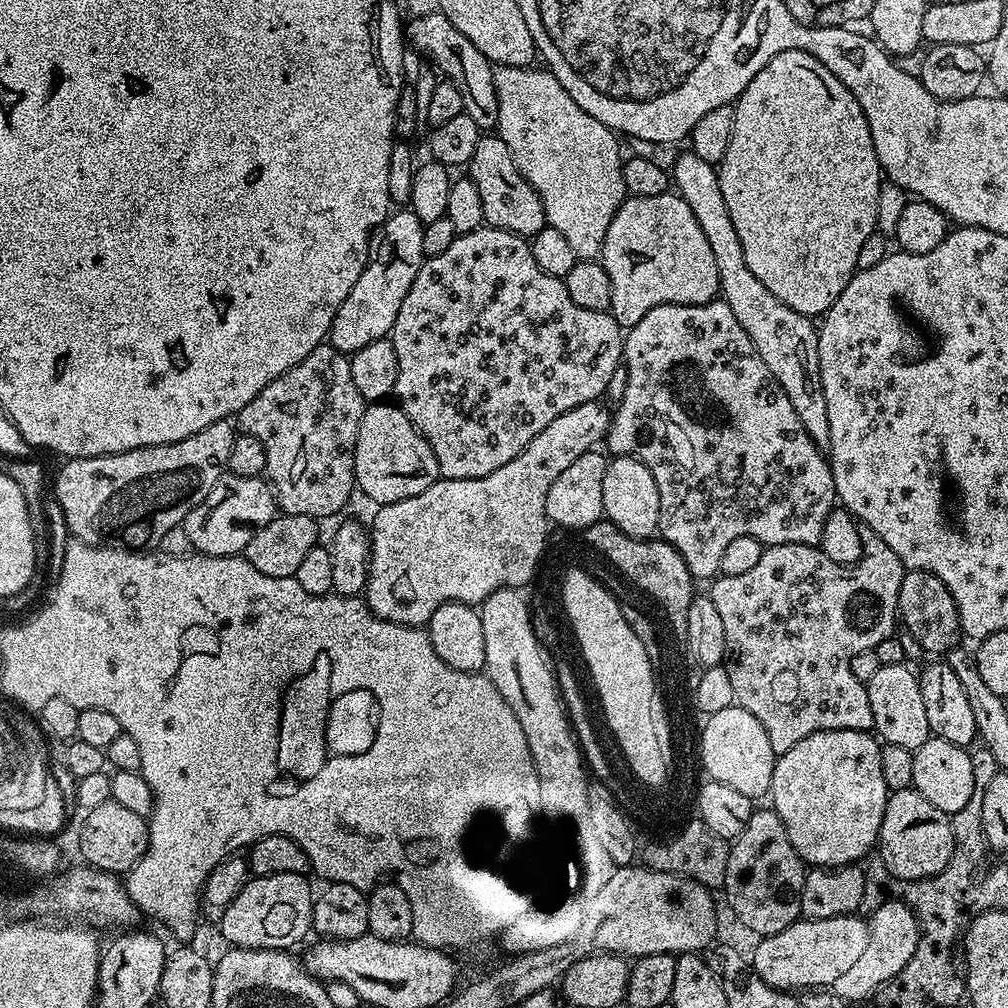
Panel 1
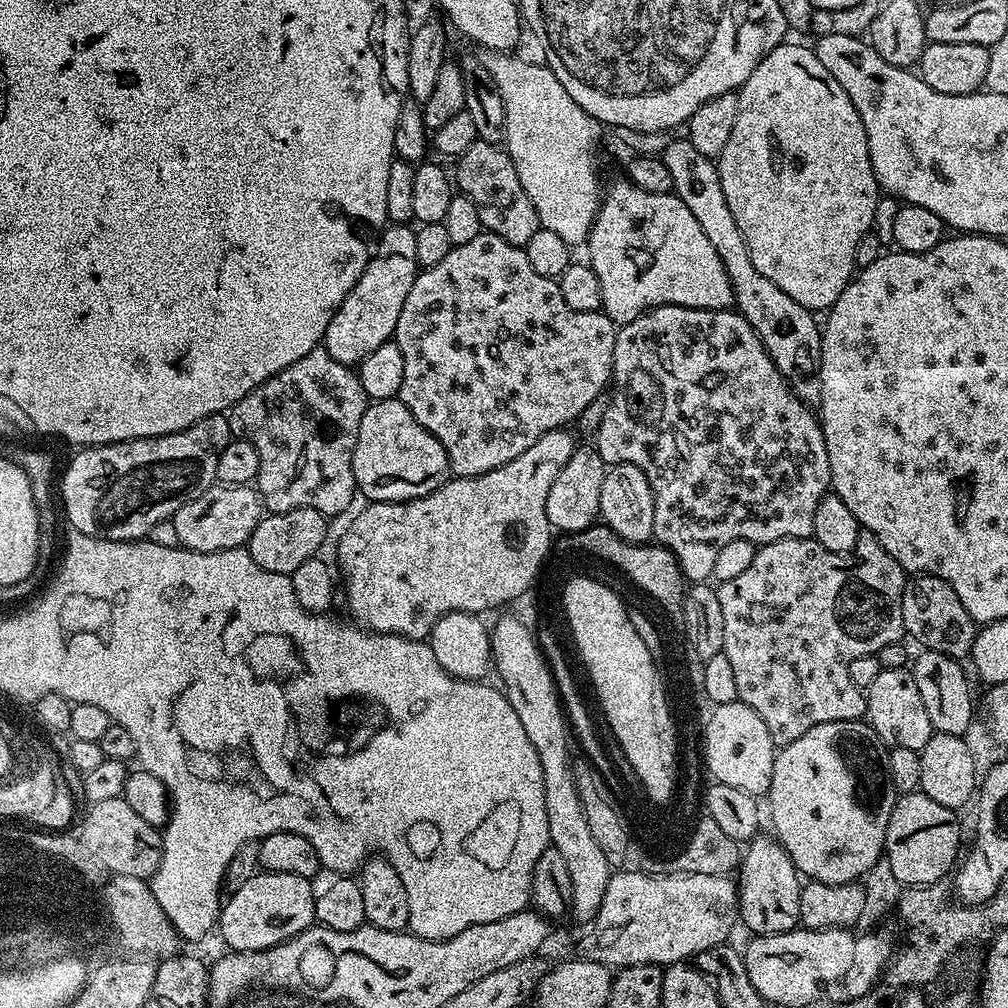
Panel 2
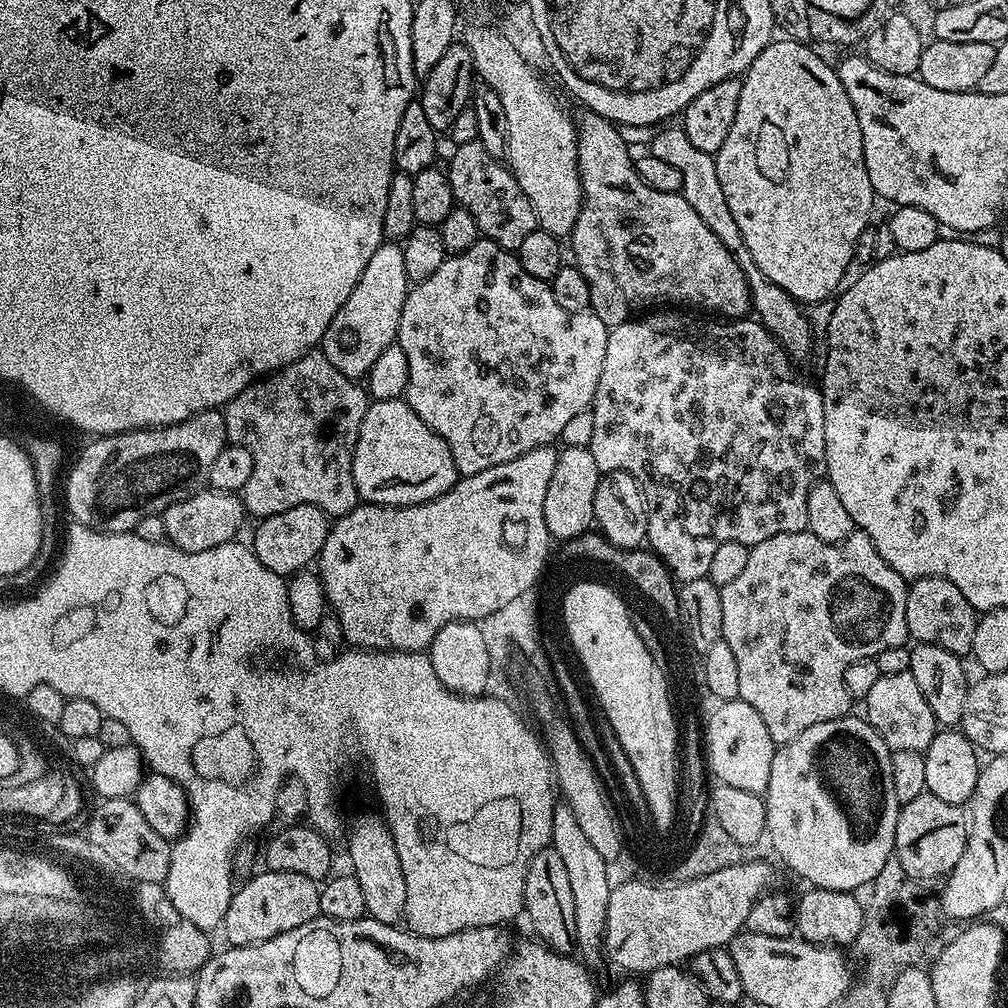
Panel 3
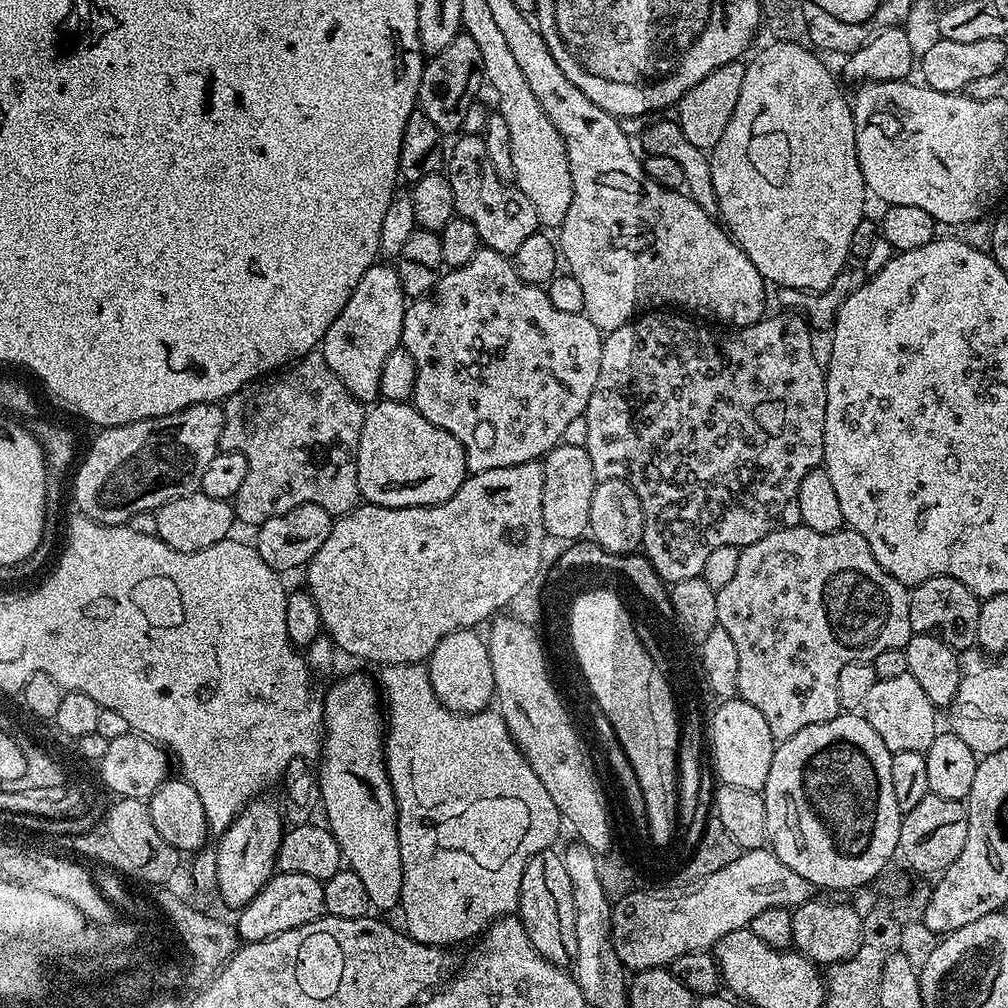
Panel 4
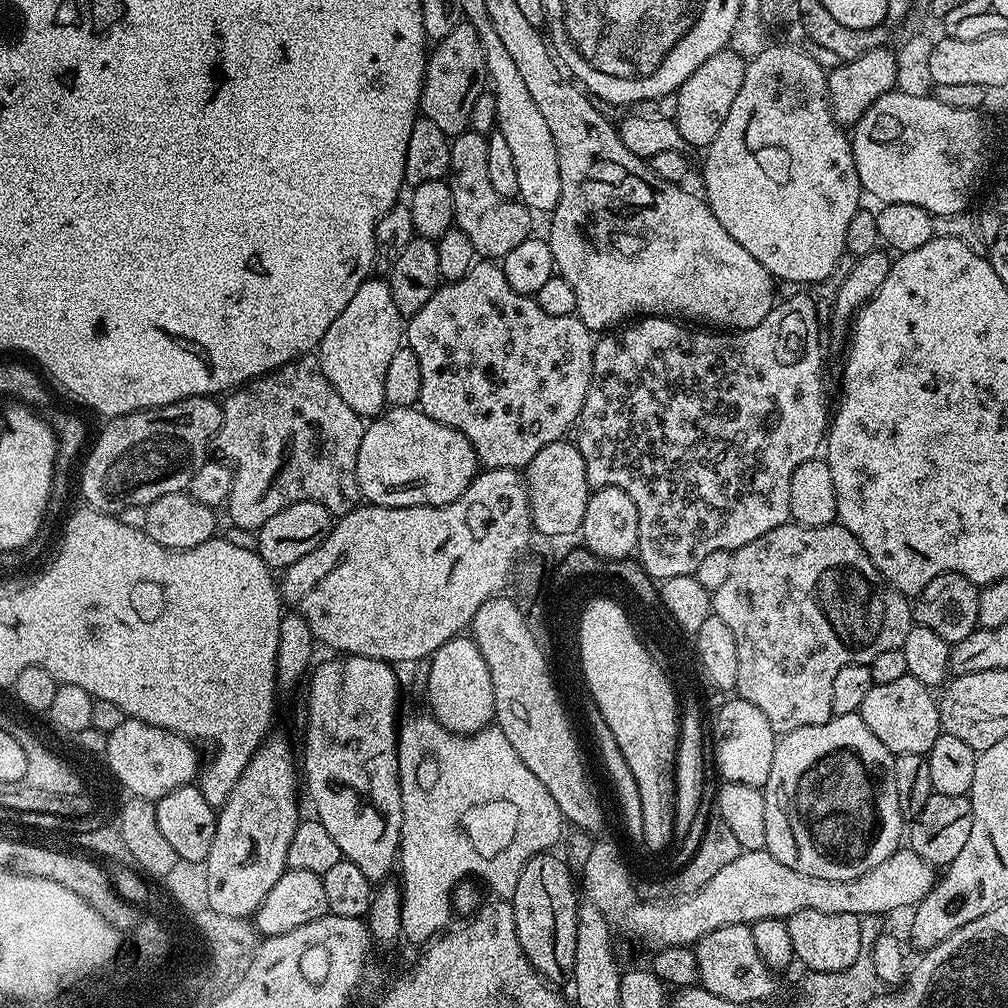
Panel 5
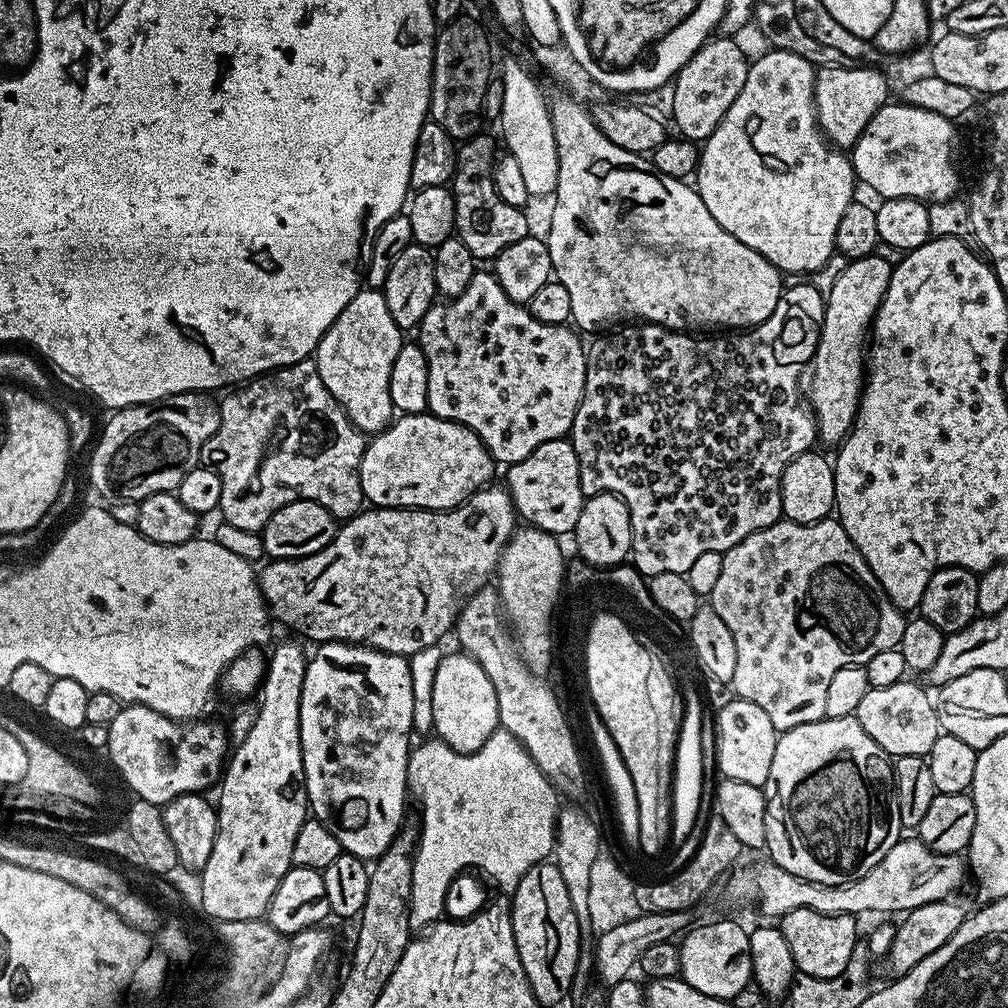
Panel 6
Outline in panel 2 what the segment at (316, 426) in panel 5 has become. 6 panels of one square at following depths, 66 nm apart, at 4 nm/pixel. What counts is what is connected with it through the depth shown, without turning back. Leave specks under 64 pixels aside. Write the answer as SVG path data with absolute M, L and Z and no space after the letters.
M321 346L310 350L310 354L302 354L302 358L298 358L298 362L290 362L290 366L286 366L286 370L274 374L269 380L262 382L254 390L250 390L250 394L243 396L234 407L228 409L226 415L233 437L250 442L250 446L254 446L254 450L258 450L258 474L254 481L254 487L260 493L260 499L264 501L264 507L269 513L289 512L295 508L313 508L321 512L324 517L333 518L332 516L342 515L351 506L352 499L357 499L358 496L354 466L352 465L354 442L358 442L358 426L362 426L362 414L367 410L369 403L367 394L362 390L359 375L349 365L330 358L328 351Z

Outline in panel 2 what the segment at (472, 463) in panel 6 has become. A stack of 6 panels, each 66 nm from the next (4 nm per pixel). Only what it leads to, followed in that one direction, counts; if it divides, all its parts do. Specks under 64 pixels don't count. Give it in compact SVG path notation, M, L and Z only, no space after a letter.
M399 398L369 403L362 414L362 426L358 426L352 465L359 495L372 502L413 500L438 490L450 479L442 442L422 427Z

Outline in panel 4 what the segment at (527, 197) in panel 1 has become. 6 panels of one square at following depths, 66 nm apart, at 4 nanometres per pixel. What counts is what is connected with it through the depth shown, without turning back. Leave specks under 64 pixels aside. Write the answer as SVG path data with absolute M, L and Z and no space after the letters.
M460 134L446 152L446 175L450 190L454 190L456 215L466 218L478 230L483 247L509 258L515 257L518 246L526 242L541 227L538 214L526 194L515 183L498 178L494 166L490 166L490 154L486 154L483 135Z

